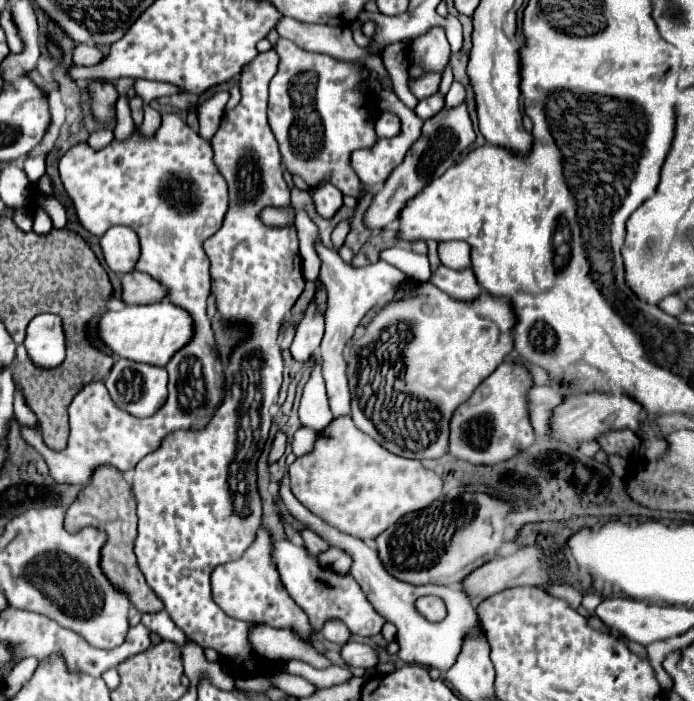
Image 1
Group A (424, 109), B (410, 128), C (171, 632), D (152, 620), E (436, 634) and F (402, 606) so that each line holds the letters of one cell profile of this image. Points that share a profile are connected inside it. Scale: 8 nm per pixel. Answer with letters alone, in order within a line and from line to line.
A
B
C D
E F

